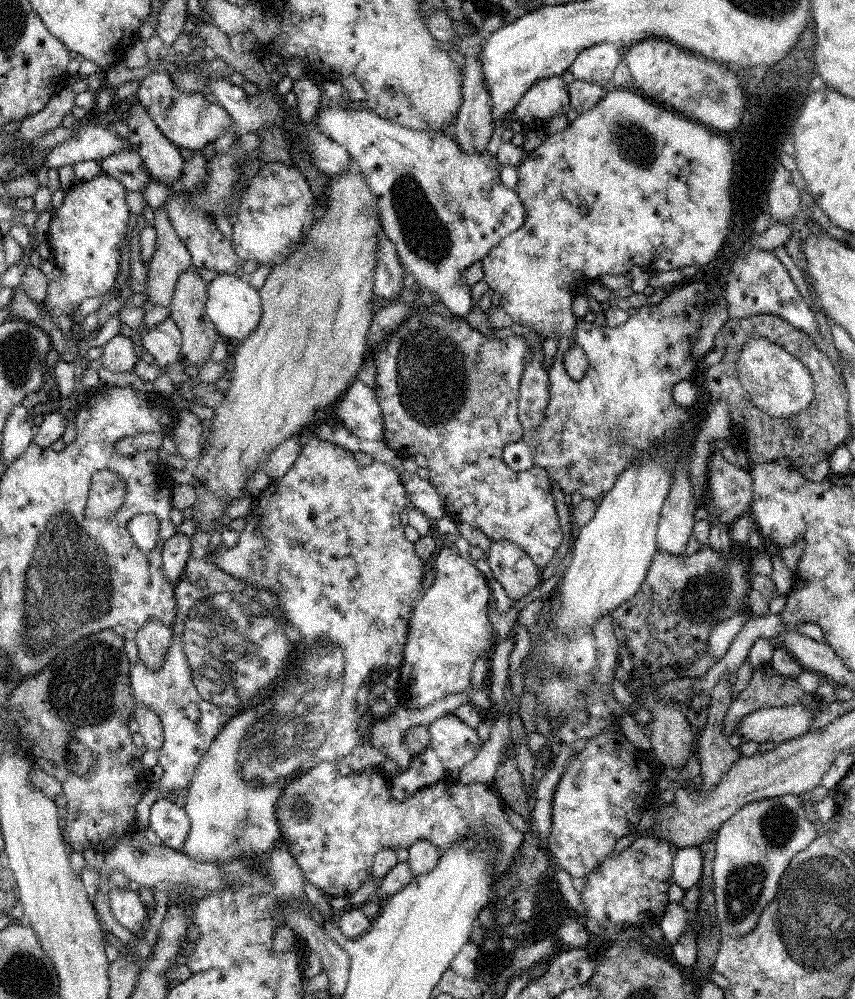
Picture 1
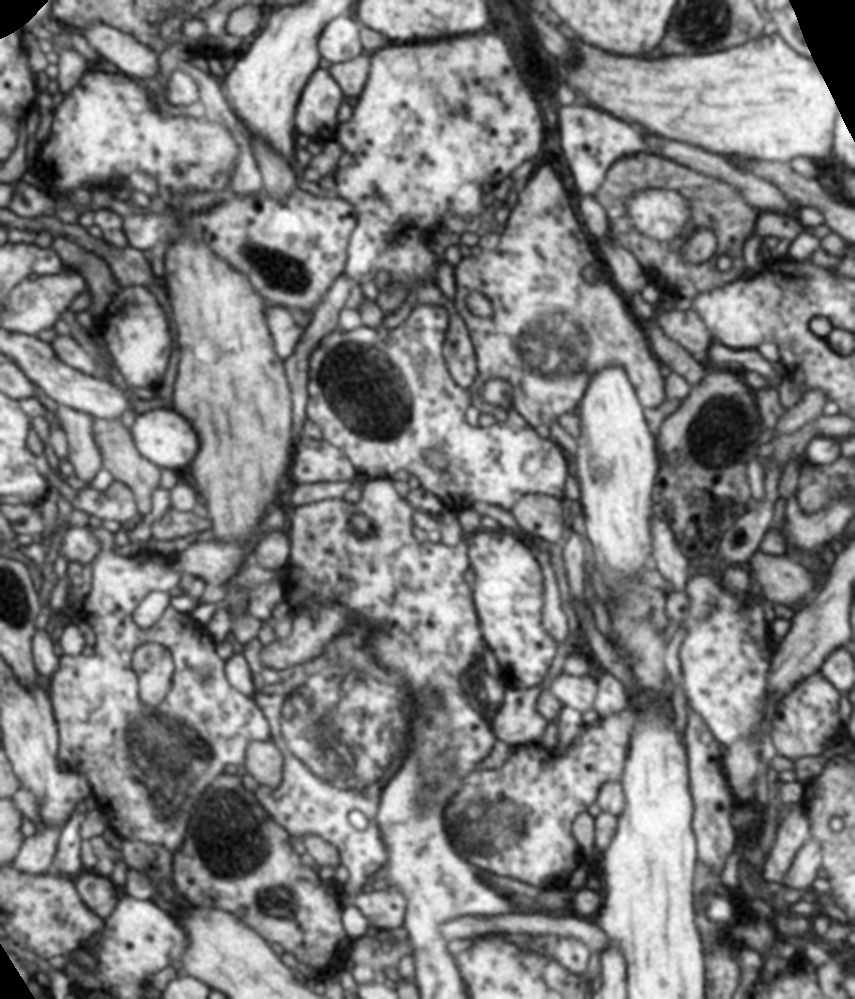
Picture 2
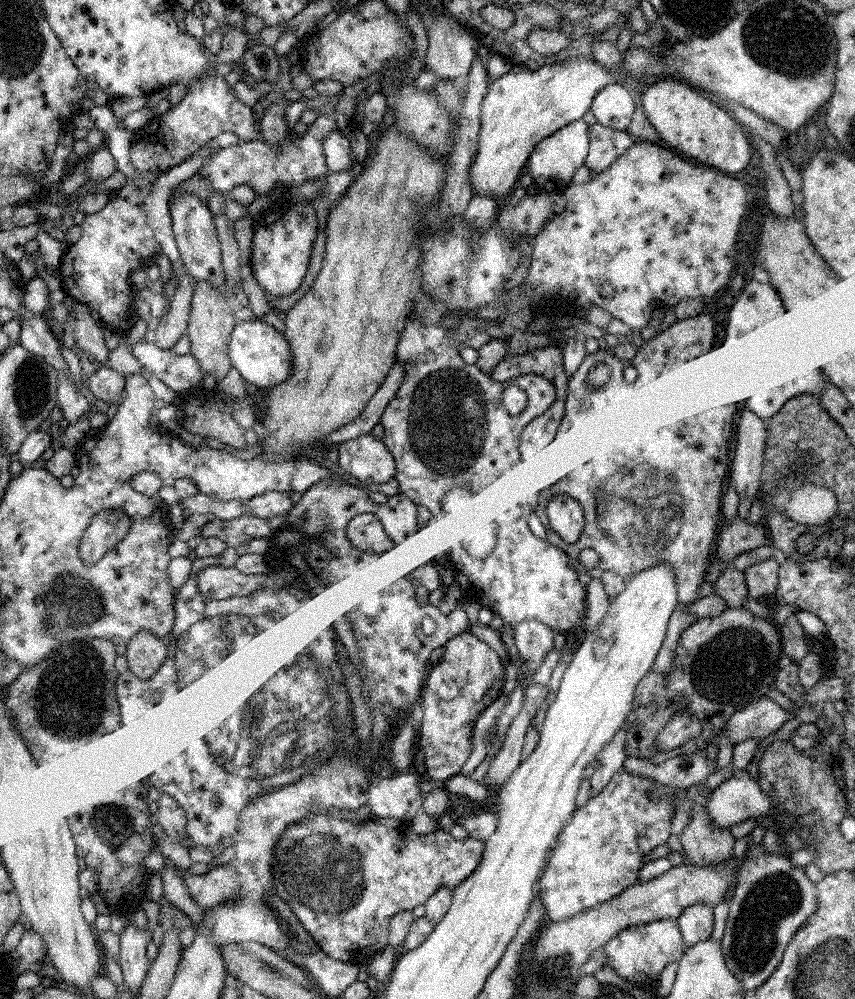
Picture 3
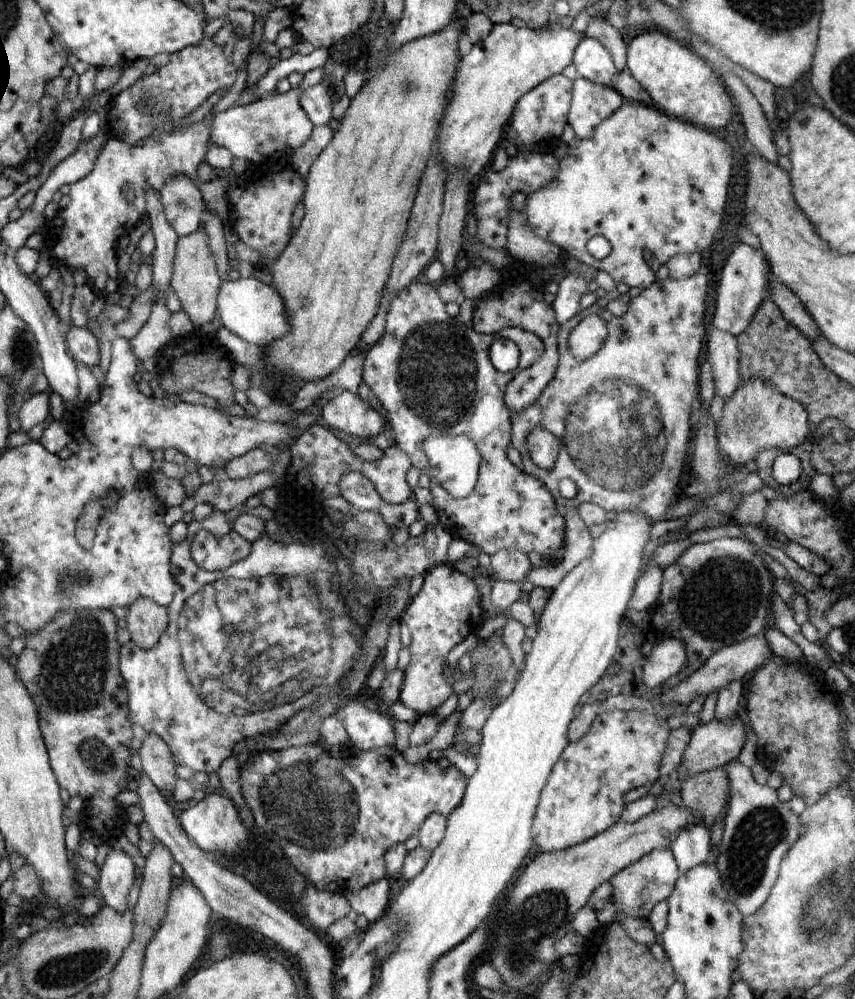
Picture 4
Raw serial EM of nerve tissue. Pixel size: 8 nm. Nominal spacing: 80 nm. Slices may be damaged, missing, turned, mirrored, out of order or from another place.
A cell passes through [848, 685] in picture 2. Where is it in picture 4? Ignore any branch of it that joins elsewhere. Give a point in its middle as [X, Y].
[691, 848]

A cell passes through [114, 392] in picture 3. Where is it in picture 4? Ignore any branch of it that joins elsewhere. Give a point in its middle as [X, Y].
[83, 344]

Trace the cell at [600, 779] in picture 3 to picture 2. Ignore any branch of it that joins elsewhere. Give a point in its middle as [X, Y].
[672, 564]

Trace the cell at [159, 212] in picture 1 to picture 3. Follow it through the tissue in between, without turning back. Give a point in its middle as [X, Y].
[169, 330]

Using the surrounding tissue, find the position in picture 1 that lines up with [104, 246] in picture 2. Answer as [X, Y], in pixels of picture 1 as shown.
[287, 113]

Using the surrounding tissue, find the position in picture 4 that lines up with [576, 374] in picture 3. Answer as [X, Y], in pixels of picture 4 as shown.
[566, 330]

